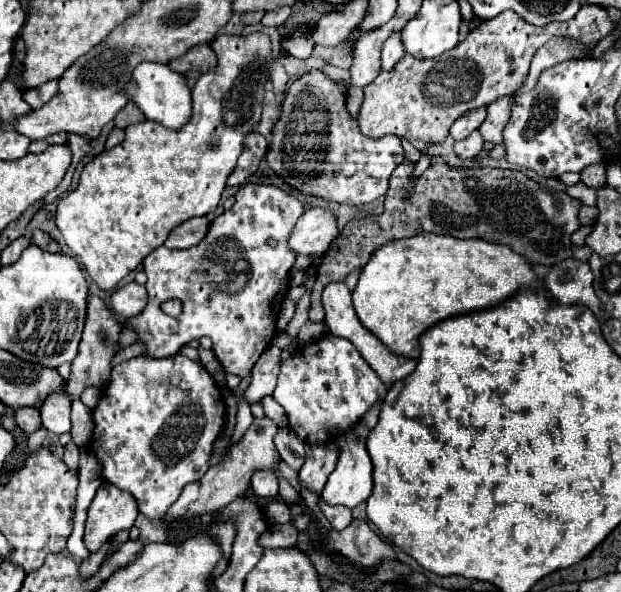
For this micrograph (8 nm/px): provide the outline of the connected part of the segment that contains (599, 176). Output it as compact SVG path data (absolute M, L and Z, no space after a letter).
M593 163L591 167L585 167L581 171L581 181L589 187L605 185L605 165L603 163Z

